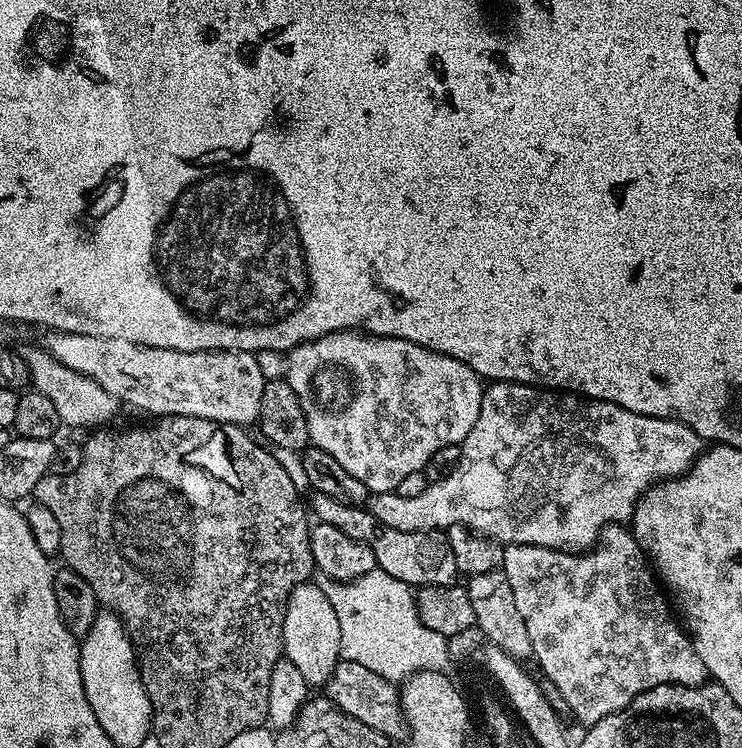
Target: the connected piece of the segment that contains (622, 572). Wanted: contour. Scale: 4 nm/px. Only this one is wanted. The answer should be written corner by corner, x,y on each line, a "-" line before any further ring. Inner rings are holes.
609,524
607,528
600,531
599,540
591,548
581,552
534,546
533,544
509,544
504,550
502,571
510,582
510,590
514,590
514,603
518,606
519,612
522,613
522,618
526,621
526,630
530,634
534,660
540,663
540,668
544,671
545,676
560,691
561,696
568,703
569,710
584,723
584,726
597,724
599,720
606,718
612,712
622,710
630,701
638,698
638,694
642,694
654,686
662,686
663,684
698,686
709,679
702,658
698,658
698,650
694,650
692,637
682,627
681,621
677,619
674,612
674,617
672,617
672,612
668,609
667,602
664,601
665,593
650,567
648,557
644,555
644,547
632,537
631,531
627,527
619,524

